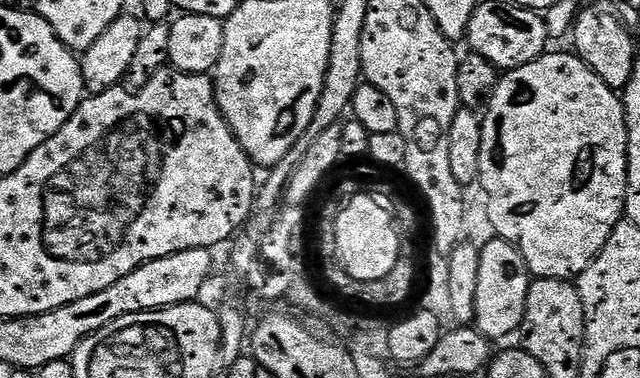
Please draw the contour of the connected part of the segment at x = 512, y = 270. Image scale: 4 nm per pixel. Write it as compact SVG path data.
M493 236L492 241L480 245L478 259L478 295L474 298L474 328L486 338L508 337L524 323L526 295L533 278L528 271L526 259L509 241Z

